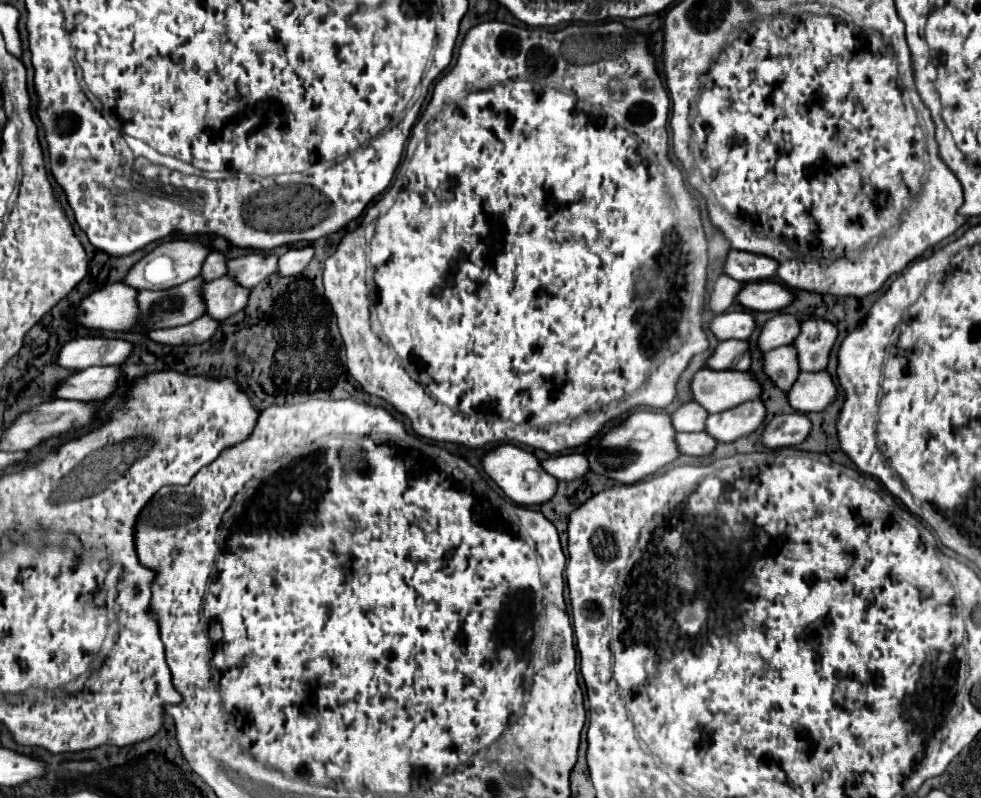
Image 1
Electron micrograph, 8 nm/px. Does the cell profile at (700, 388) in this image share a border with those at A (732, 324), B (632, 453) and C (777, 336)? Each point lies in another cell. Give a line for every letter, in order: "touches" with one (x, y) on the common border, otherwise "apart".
A: apart
B: apart
C: apart

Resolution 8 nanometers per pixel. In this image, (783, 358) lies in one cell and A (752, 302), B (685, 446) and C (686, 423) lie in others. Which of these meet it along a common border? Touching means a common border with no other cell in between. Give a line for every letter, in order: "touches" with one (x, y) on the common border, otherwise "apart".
A: apart
B: apart
C: apart

